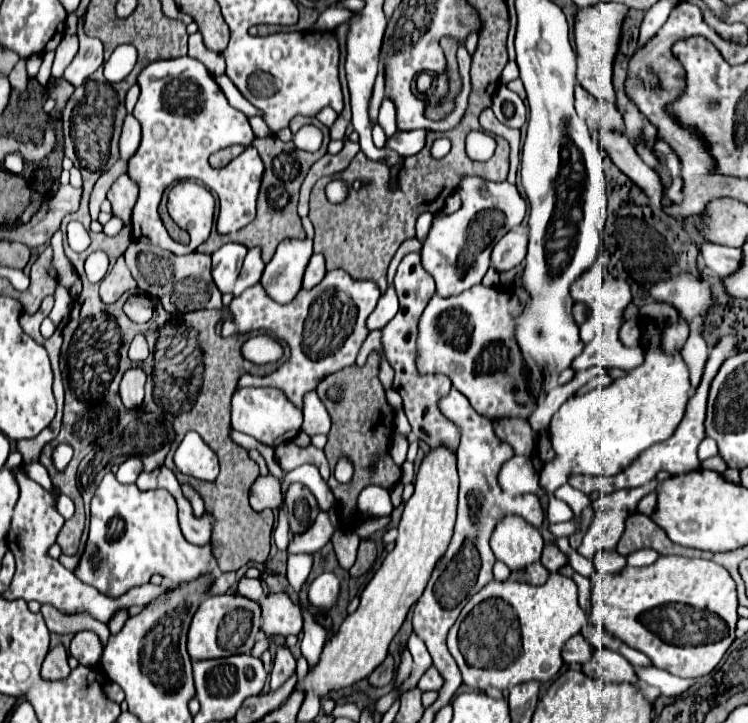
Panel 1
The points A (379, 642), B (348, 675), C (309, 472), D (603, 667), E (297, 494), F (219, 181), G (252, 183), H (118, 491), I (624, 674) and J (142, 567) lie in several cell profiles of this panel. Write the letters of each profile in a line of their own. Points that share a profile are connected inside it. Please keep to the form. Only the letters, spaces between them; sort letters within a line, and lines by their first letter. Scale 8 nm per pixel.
A B
C
D I
E
F G
H J

